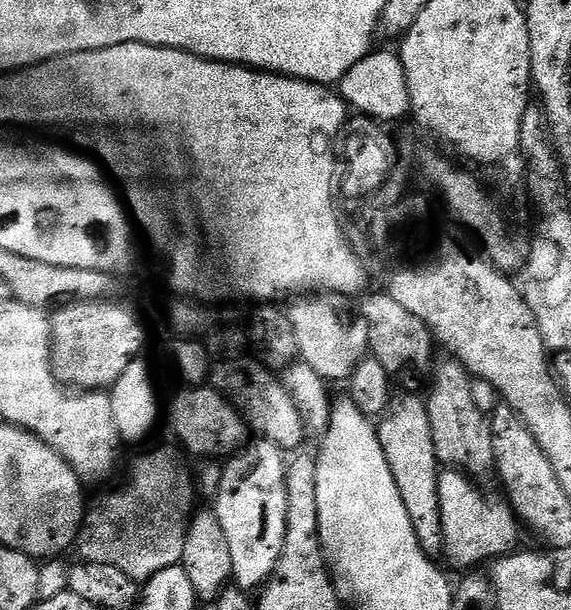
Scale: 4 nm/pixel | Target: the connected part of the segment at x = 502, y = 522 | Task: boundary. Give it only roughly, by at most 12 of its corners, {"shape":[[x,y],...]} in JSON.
{"shape":[[454,468],[439,475],[443,554],[455,566],[518,547],[521,523]]}

